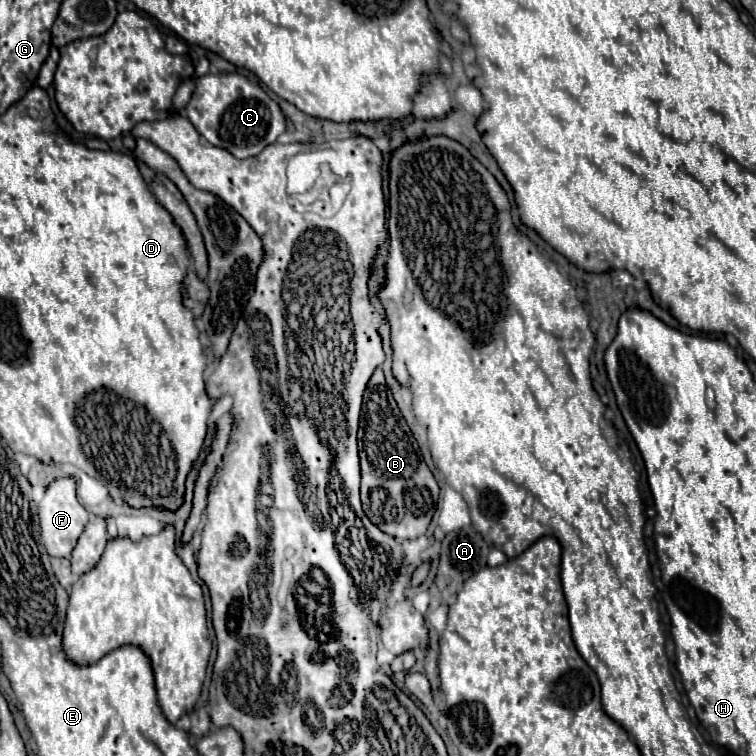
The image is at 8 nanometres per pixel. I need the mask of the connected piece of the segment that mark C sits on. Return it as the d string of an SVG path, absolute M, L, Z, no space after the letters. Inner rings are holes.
M206 74L198 78L186 106L186 116L212 146L224 148L236 158L260 154L286 130L286 118L280 106L258 84L248 82L240 74Z

